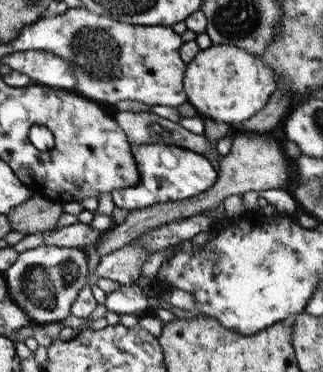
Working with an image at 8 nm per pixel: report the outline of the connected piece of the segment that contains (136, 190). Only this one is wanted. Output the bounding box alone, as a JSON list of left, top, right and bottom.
[112,144,218,211]

